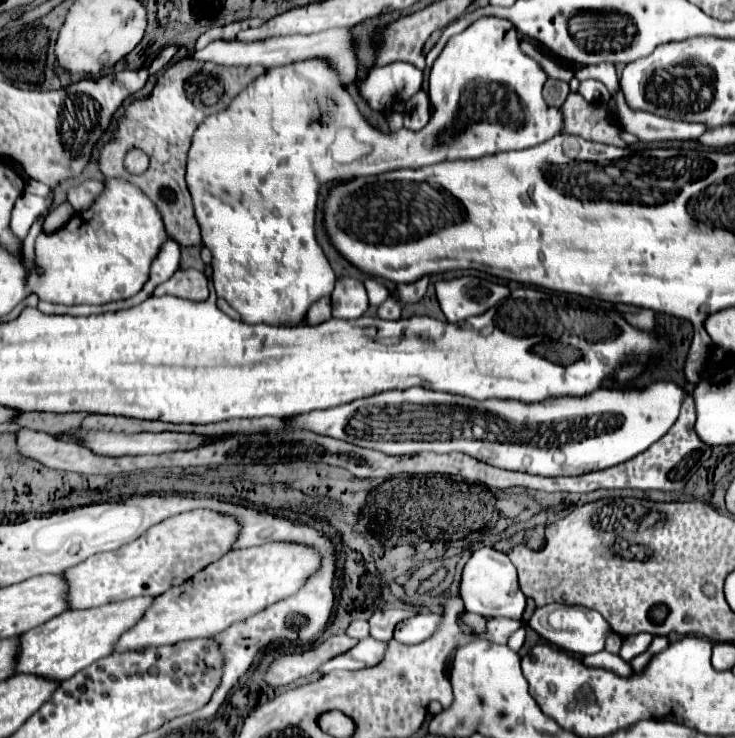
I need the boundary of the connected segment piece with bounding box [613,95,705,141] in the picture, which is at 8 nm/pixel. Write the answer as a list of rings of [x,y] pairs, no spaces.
[[[613,95],[619,107],[619,121],[625,131],[637,135],[641,141],[669,141],[669,139],[697,139],[705,125],[673,121],[645,111],[633,111],[627,107],[623,95]]]

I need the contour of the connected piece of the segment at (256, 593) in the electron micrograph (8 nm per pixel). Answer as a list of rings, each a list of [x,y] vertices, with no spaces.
[[[273,541],[247,549],[231,549],[181,587],[171,587],[165,595],[157,597],[137,625],[121,635],[115,651],[141,651],[153,645],[173,645],[185,639],[217,635],[229,625],[243,621],[289,595],[295,595],[319,567],[319,551],[303,543]]]

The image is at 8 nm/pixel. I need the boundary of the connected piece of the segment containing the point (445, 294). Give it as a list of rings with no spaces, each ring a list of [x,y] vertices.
[[[463,275],[451,281],[435,283],[437,299],[447,321],[457,323],[467,317],[481,315],[501,299],[509,297],[509,287],[475,275]]]

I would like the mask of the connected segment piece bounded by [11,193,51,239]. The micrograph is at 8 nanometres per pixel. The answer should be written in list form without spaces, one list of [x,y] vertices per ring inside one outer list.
[[[25,193],[17,199],[15,207],[13,207],[13,215],[11,215],[11,231],[19,237],[25,239],[25,235],[29,233],[29,227],[33,225],[33,221],[49,209],[49,199],[45,197],[37,197],[31,193]]]

